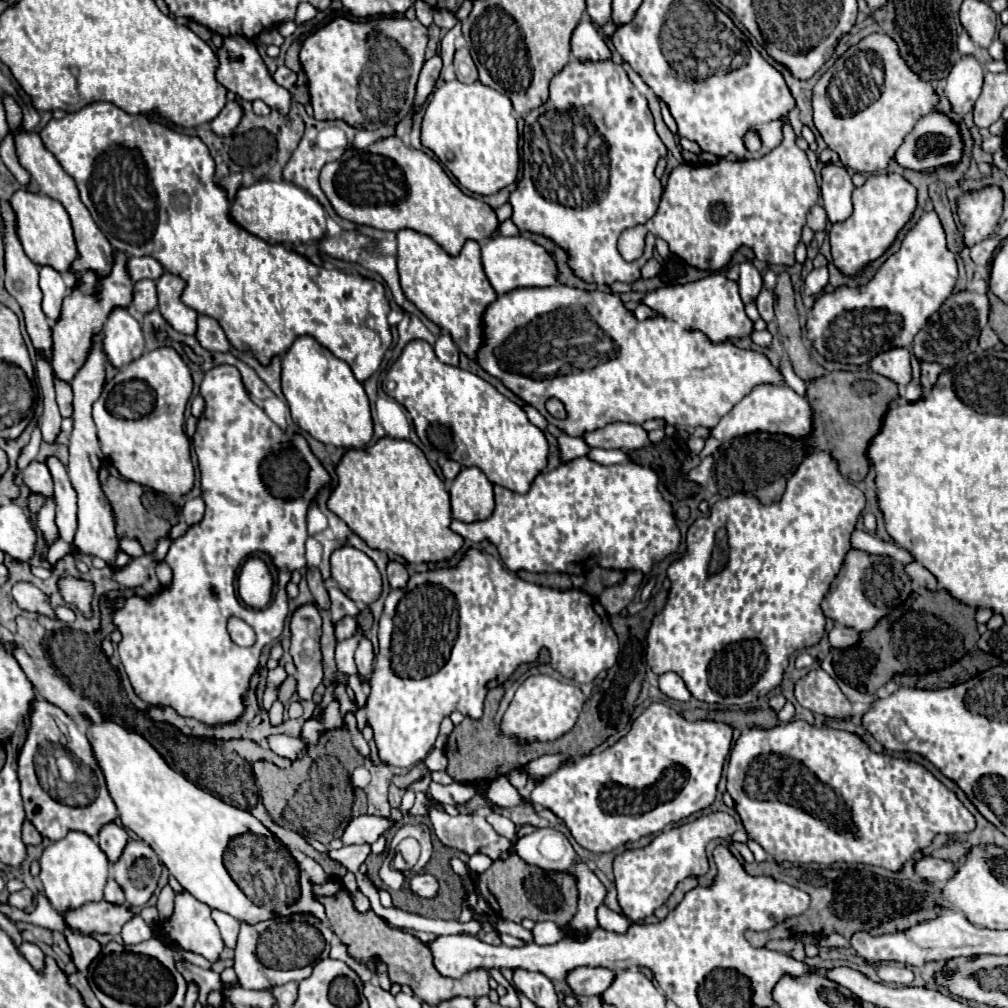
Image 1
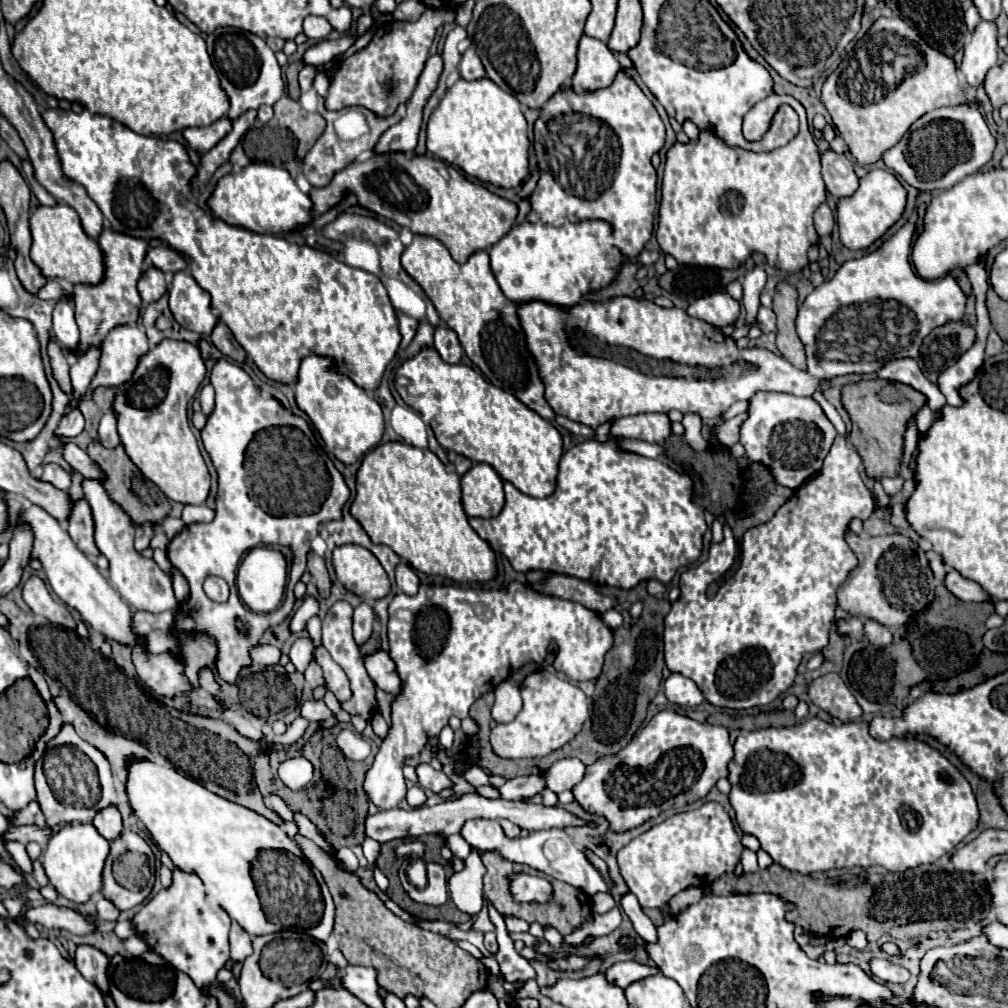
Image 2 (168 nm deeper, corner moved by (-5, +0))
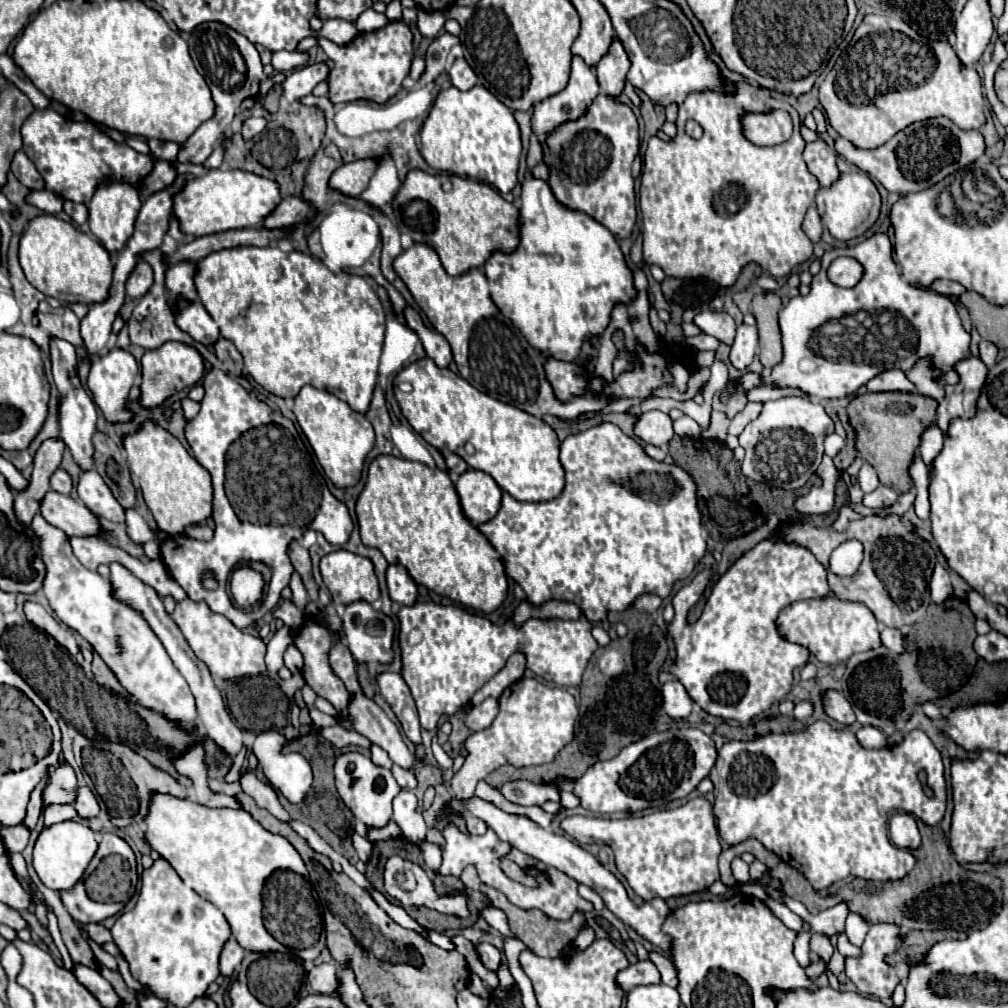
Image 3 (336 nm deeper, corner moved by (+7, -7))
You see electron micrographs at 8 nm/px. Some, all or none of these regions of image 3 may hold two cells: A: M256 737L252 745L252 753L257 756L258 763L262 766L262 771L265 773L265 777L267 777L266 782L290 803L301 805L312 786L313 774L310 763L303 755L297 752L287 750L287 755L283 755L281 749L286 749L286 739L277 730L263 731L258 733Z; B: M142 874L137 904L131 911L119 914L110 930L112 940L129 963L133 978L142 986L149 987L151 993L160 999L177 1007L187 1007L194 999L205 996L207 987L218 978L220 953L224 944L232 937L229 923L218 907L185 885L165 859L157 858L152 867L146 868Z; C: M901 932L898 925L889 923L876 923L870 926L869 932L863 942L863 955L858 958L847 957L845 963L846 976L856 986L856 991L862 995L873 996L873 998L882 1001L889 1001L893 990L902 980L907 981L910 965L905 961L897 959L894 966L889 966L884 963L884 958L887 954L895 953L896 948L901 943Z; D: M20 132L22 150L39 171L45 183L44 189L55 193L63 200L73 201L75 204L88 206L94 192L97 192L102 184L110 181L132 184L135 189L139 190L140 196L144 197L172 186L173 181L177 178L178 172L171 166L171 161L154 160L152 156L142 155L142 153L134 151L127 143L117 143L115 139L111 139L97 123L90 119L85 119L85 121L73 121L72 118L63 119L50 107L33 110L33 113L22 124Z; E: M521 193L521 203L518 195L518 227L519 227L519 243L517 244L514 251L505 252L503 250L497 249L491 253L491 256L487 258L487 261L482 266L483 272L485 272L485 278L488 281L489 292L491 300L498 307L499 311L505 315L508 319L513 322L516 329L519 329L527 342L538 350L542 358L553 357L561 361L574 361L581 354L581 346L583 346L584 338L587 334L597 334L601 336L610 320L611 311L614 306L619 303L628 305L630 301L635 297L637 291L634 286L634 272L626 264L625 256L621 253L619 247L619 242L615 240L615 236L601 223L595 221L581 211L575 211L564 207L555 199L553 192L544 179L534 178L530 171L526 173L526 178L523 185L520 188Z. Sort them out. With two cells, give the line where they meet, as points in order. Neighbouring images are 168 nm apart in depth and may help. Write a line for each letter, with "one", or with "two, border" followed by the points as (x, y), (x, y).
A: one
B: one
C: one
D: two, border (154, 160), (152, 170), (142, 181), (139, 190)
E: one

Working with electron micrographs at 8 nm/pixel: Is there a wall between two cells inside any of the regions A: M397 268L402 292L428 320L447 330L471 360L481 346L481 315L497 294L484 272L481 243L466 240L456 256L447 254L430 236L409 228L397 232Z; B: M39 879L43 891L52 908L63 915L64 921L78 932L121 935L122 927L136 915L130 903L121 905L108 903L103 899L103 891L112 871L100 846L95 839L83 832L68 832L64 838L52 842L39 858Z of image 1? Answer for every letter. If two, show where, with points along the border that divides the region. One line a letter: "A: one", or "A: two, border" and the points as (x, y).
A: one
B: two, border (103, 899), (96, 902), (86, 902), (76, 910), (69, 910), (63, 915)

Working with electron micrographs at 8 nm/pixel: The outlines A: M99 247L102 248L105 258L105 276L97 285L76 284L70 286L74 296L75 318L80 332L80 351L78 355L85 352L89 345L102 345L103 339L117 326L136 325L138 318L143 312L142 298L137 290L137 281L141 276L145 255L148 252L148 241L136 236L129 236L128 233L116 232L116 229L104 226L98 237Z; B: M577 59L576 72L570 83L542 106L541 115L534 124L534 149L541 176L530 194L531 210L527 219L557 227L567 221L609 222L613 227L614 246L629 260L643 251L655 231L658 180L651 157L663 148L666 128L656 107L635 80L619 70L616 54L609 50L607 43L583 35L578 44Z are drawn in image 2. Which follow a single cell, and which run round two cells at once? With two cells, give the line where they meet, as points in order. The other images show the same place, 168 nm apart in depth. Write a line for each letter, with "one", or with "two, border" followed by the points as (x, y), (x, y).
A: one
B: two, border (620, 71), (606, 87), (588, 93), (577, 93), (567, 85)

